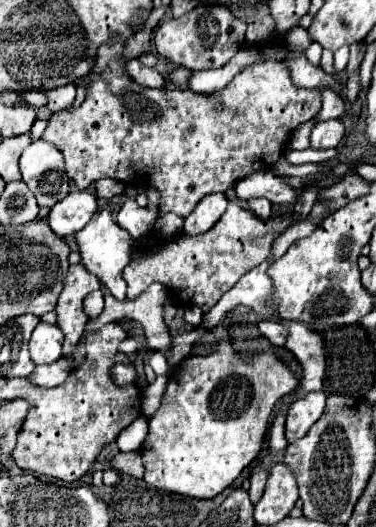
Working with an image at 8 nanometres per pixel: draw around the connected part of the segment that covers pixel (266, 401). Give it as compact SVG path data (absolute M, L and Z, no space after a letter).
M223 336L217 350L209 356L185 358L171 372L159 410L149 416L149 434L141 448L145 466L143 480L155 488L189 498L209 500L219 496L261 454L273 410L283 396L297 388L297 382L299 380L291 374L291 370L273 354L259 354L247 360L237 358L237 352L231 346L231 336Z

